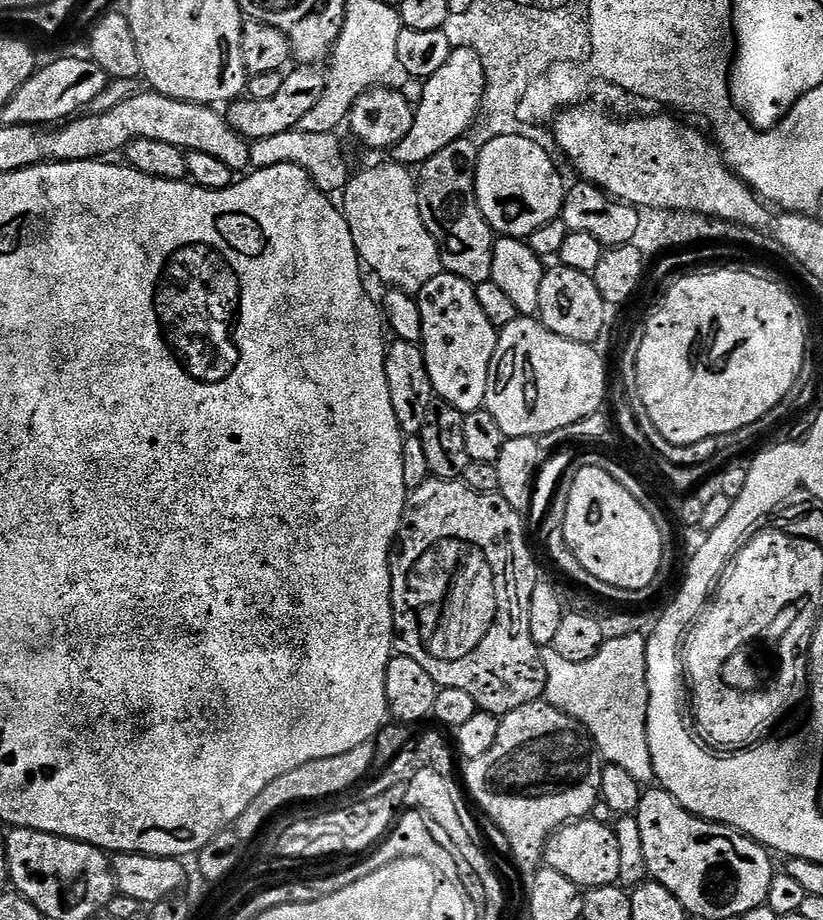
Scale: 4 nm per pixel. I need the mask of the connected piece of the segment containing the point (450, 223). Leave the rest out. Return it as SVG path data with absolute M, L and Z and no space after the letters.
M472 138L455 140L419 165L418 206L426 230L438 242L445 272L454 274L473 286L492 278L492 245L494 233L476 201L476 167L480 150Z

